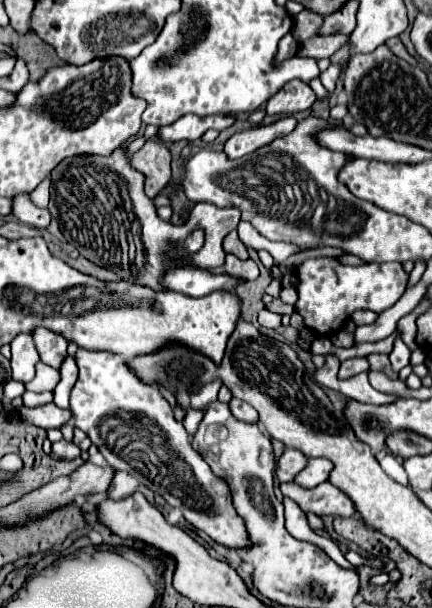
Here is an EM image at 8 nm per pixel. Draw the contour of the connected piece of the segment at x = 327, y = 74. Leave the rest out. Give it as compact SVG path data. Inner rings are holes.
M329 65L329 69L319 75L321 81L323 81L323 85L325 85L325 89L329 93L335 91L335 83L337 83L337 79L339 79L341 73L343 73L343 65Z

